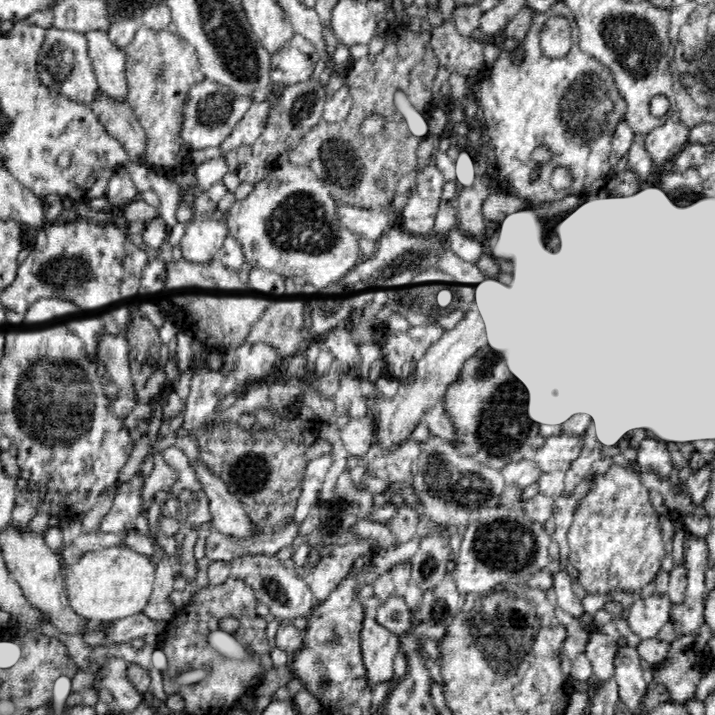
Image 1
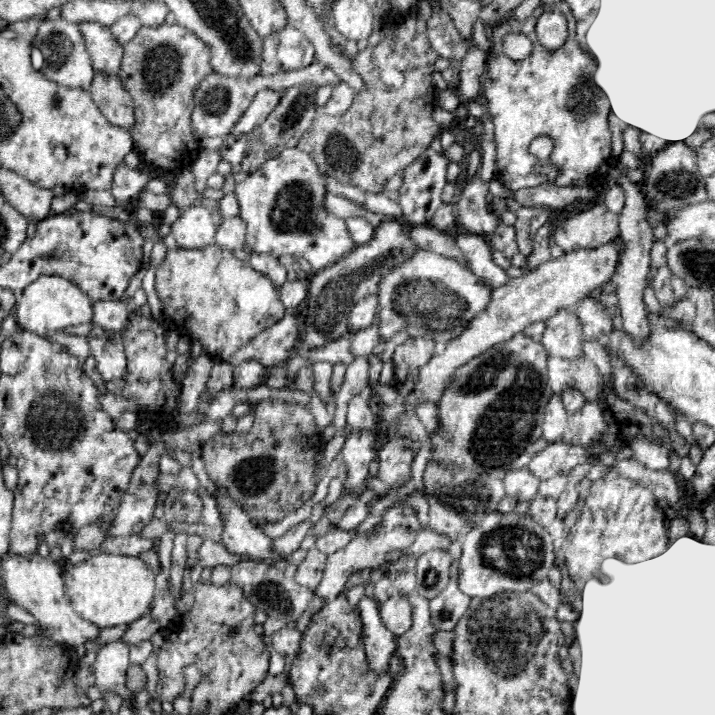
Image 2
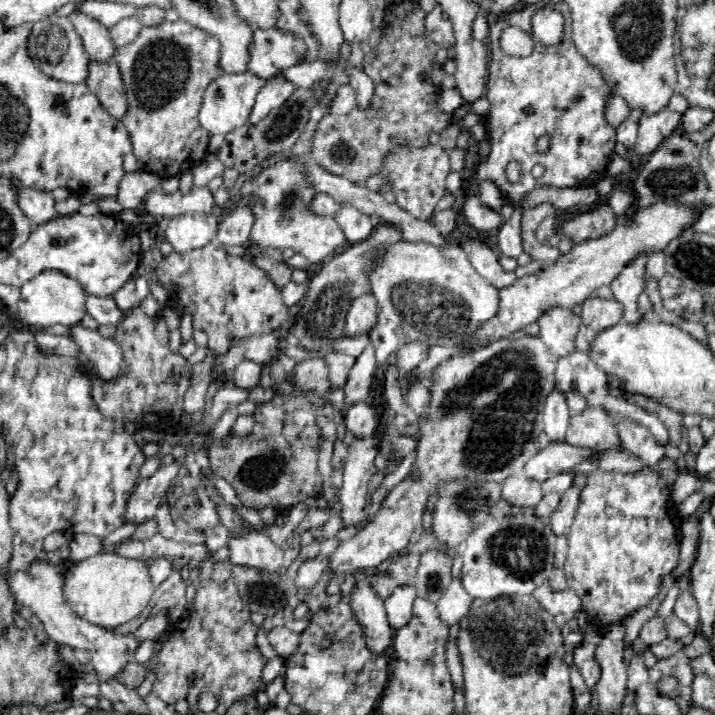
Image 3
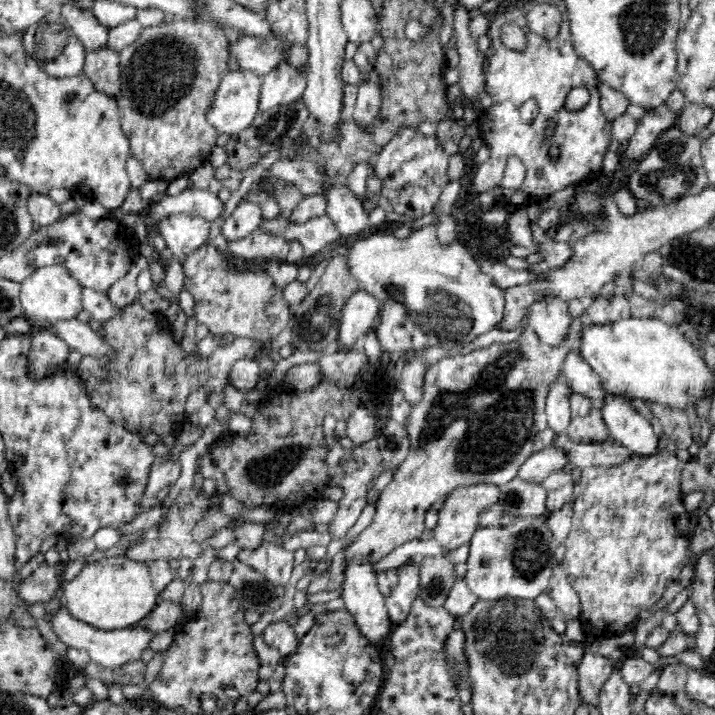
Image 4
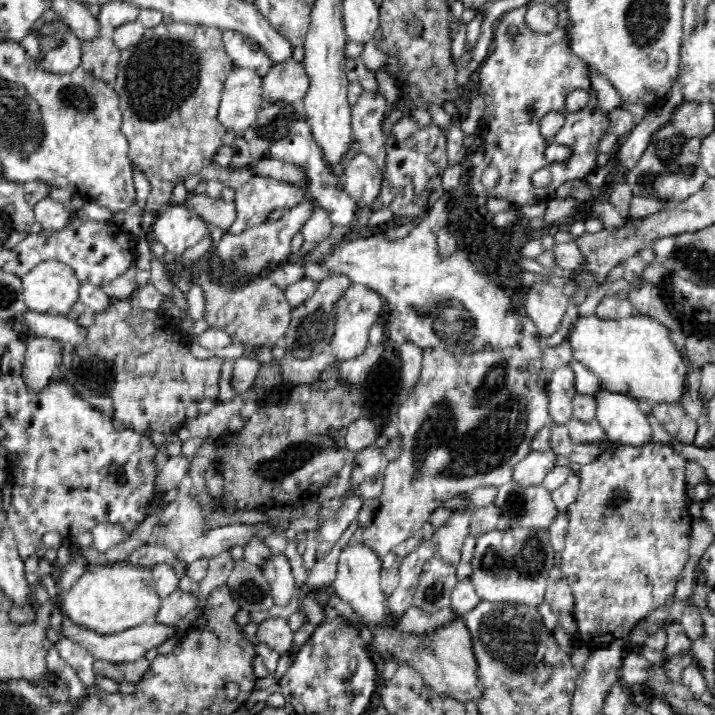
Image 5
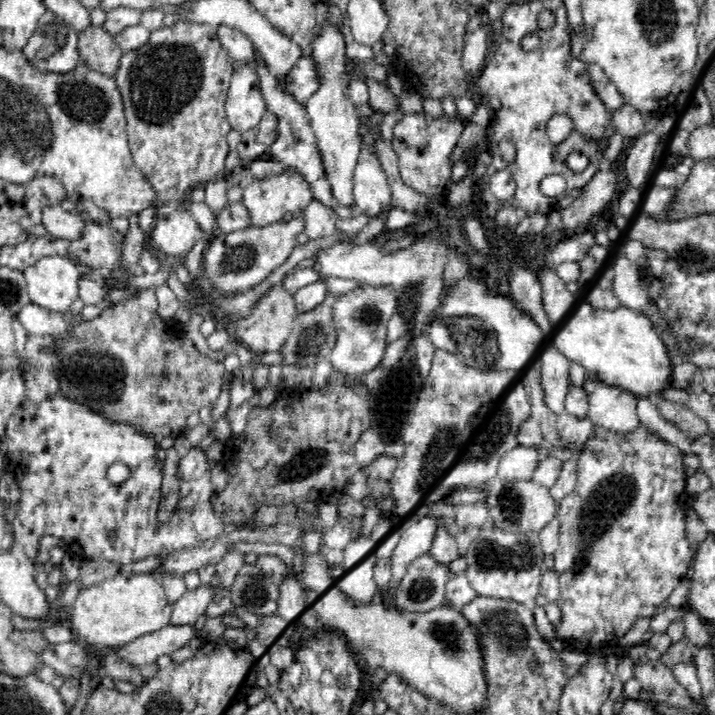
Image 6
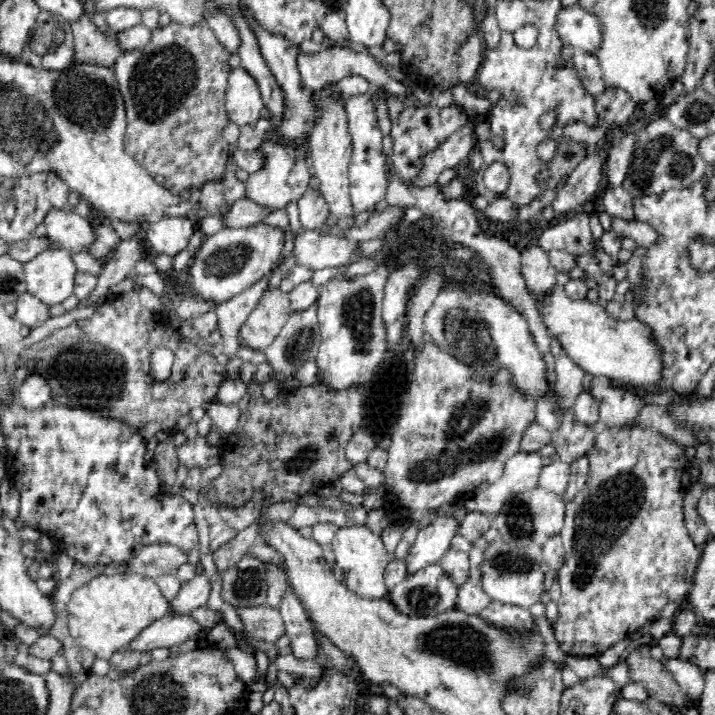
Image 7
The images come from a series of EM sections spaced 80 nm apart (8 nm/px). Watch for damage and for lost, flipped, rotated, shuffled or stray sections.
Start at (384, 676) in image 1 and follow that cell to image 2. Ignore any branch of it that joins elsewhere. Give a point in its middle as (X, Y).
(380, 644)

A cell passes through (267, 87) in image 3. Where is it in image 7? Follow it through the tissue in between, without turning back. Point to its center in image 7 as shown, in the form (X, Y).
(322, 69)

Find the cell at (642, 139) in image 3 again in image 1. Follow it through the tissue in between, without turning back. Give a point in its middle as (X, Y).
(670, 139)

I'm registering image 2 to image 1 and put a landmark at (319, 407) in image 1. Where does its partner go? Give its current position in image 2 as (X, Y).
(320, 413)

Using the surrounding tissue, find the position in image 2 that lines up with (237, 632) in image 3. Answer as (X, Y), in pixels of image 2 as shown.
(237, 632)

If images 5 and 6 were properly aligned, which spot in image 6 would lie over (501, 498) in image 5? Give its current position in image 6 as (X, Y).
(492, 491)

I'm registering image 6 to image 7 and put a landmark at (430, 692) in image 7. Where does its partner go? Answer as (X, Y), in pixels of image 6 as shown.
(423, 686)

